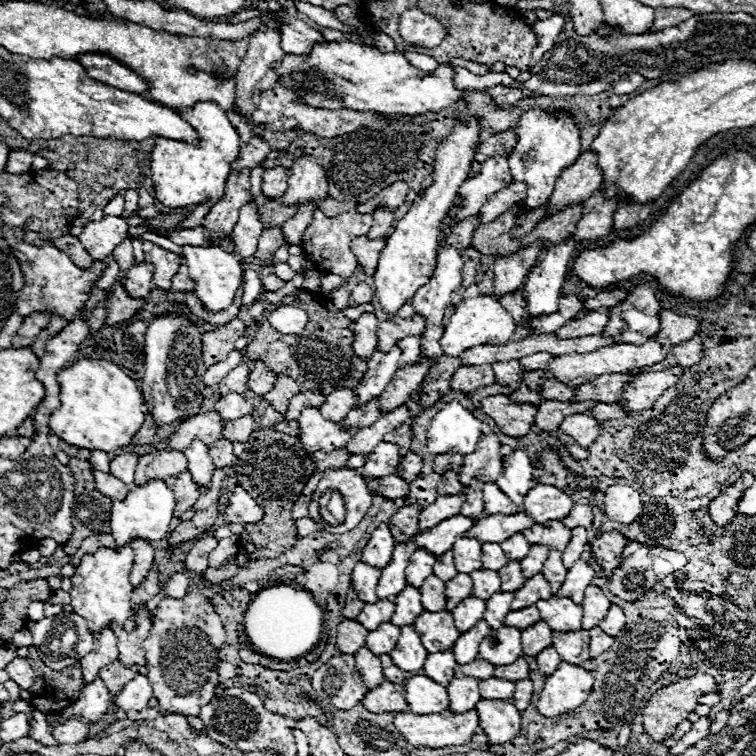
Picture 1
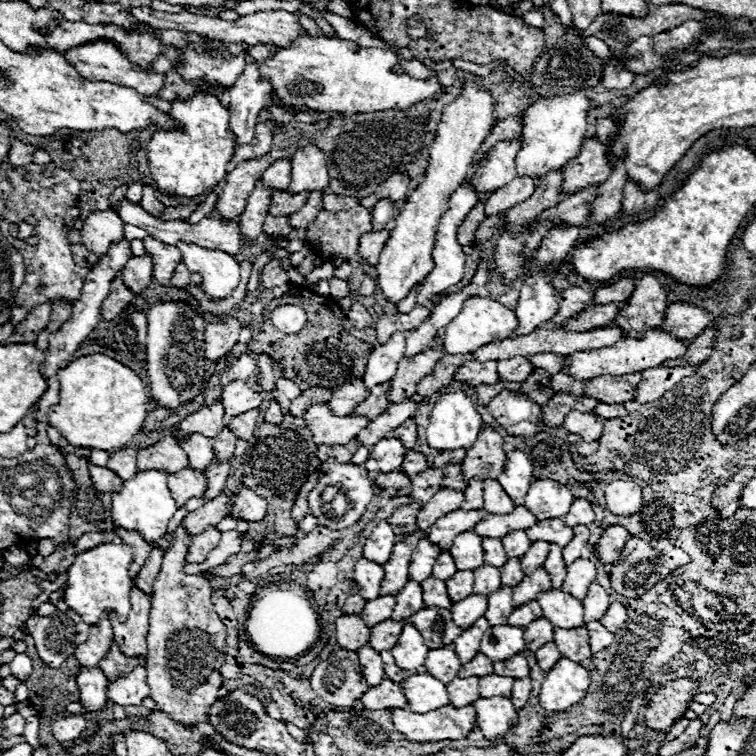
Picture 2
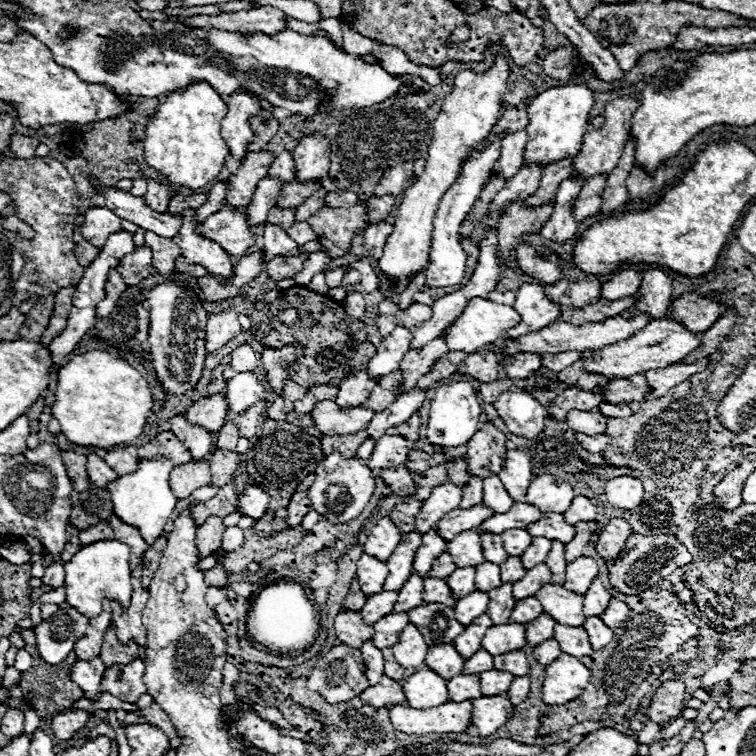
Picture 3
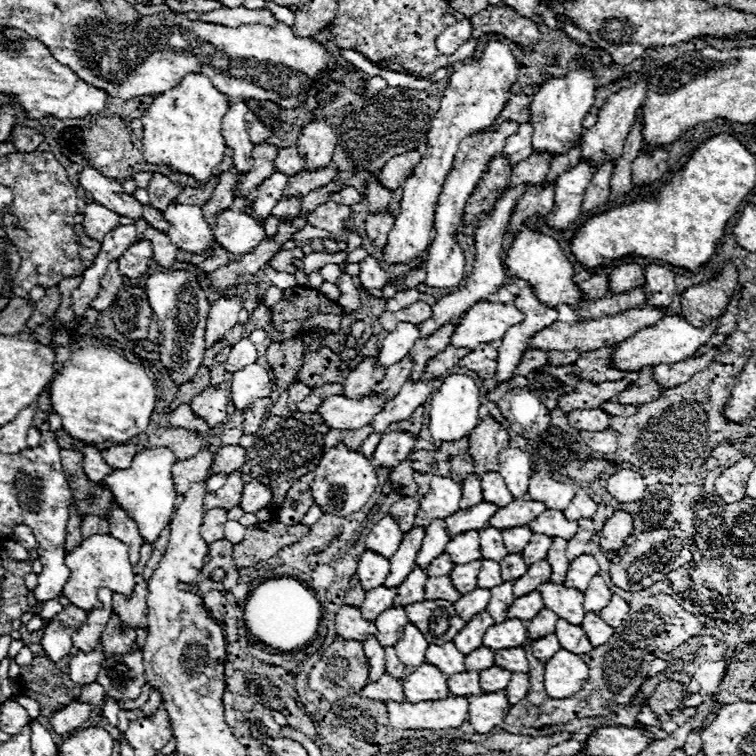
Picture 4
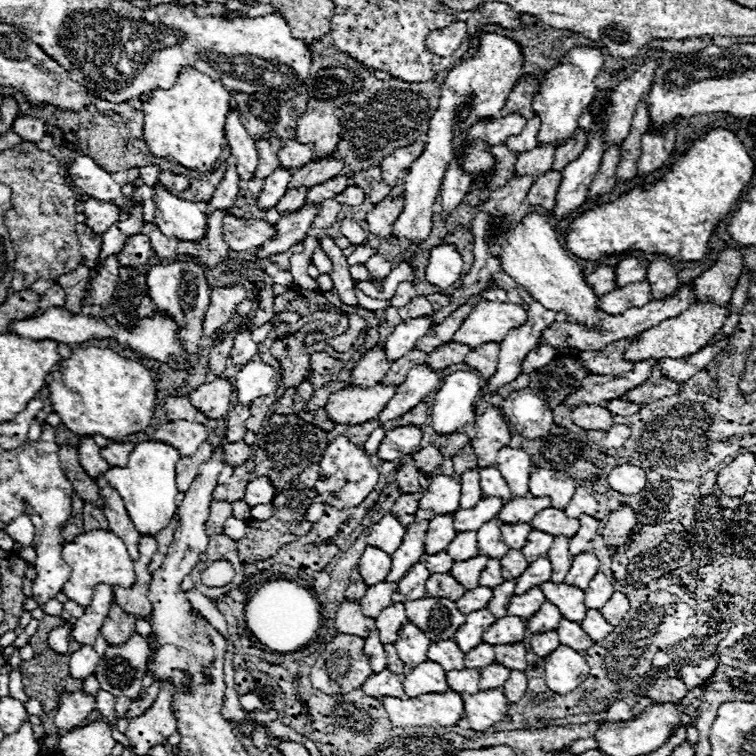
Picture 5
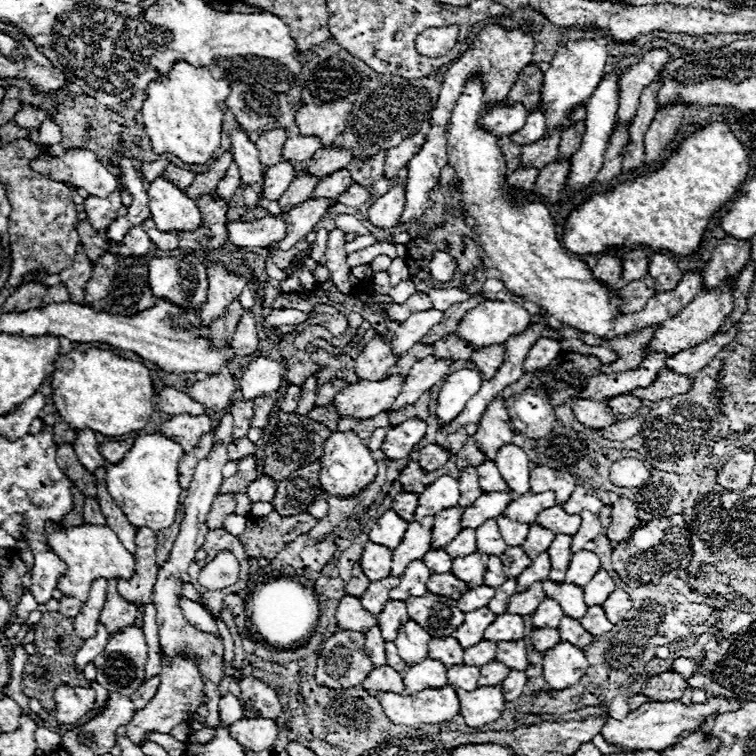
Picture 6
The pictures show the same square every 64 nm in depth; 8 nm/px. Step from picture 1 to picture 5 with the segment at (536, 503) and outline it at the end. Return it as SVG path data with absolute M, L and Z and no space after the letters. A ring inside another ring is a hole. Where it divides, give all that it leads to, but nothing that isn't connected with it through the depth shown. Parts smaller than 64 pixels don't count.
M536 468L530 476L530 494L532 496L552 496L552 506L566 508L576 490L576 480L566 472Z

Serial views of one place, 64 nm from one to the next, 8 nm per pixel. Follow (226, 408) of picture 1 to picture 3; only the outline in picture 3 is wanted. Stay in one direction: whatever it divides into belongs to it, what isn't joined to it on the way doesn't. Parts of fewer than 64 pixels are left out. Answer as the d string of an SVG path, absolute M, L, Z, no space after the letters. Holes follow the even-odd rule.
M254 370L240 372L236 374L228 384L226 384L226 400L228 408L232 414L240 414L248 410L254 402L266 400L268 398L268 388L266 382L260 380L260 376Z

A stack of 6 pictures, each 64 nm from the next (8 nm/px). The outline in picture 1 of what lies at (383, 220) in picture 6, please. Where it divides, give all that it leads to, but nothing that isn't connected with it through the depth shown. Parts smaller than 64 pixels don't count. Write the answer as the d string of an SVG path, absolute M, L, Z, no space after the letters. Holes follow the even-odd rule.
M360 236L352 242L352 252L356 254L356 260L358 264L366 270L368 276L374 274L376 266L378 266L378 258L380 258L380 252L382 248L386 246L386 240L384 238L376 238L376 240L370 240L368 236Z

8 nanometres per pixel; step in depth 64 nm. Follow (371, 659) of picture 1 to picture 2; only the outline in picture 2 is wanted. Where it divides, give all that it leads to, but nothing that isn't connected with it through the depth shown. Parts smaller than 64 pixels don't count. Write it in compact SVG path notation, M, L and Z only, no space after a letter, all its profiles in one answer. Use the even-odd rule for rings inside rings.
M364 644L364 648L360 648L358 652L360 652L360 666L364 672L364 678L368 680L368 686L380 684L380 680L384 678L380 652L376 652L370 644Z

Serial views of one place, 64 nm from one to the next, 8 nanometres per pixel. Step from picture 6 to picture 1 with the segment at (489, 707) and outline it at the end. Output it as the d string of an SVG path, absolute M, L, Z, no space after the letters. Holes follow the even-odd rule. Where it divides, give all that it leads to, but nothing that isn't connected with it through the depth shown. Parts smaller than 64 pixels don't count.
M480 700L476 704L480 728L492 744L510 742L520 730L520 712L508 700Z

